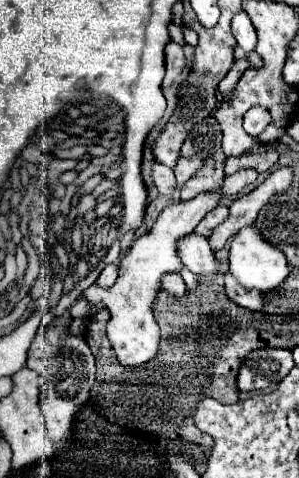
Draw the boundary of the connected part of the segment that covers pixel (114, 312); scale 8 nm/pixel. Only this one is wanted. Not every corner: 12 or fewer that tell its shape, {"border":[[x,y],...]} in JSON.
{"border":[[202,193],[166,207],[122,257],[106,335],[124,367],[160,351],[152,307],[162,275],[180,273],[176,245],[220,201]]}

